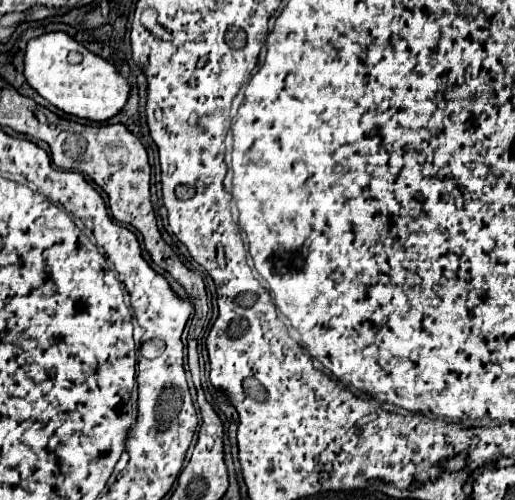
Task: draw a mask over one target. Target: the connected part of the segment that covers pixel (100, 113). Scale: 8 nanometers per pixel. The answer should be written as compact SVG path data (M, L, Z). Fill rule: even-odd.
M63 31L39 35L27 43L23 59L23 75L25 81L51 105L55 105L67 115L91 121L105 121L117 115L125 107L131 91L127 79L123 79L109 61L105 61L99 55L93 55L79 41L75 41L71 35Z

